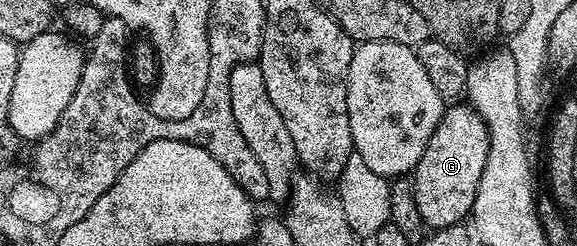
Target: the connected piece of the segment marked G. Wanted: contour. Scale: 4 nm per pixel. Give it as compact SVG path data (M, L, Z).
M451 105L444 110L443 122L439 124L439 127L433 133L433 137L429 141L429 145L425 145L425 153L421 153L421 161L416 165L413 172L413 182L415 184L415 196L417 197L417 209L421 212L424 224L428 228L438 229L441 227L454 227L462 224L472 214L471 206L474 204L474 198L477 197L478 186L481 182L483 172L485 172L486 158L489 157L490 151L490 133L487 131L485 121L479 116L478 112L470 105L464 105L464 107L455 107L459 105Z

